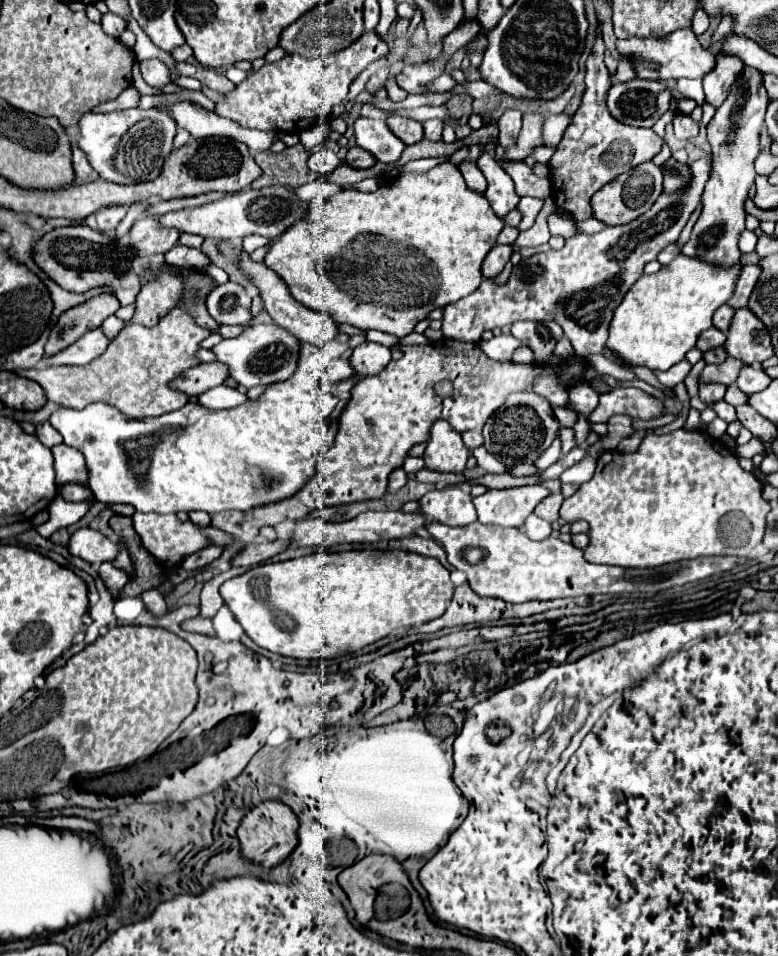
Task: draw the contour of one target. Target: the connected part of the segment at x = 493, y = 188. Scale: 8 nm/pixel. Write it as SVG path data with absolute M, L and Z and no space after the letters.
M483 153L477 161L477 167L481 169L481 173L485 175L487 179L487 191L485 191L485 197L487 201L491 203L493 211L503 217L507 215L511 209L517 207L519 203L519 195L515 193L515 187L513 187L513 179L497 165L497 161L489 155L489 153Z

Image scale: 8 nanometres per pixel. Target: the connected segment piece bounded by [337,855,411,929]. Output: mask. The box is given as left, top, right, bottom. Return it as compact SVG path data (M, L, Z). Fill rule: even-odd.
M369 855L359 863L343 869L337 877L341 889L347 893L355 917L361 925L369 929L373 921L373 901L377 889L385 883L399 883L405 889L411 889L407 875L403 873L401 865L389 855Z

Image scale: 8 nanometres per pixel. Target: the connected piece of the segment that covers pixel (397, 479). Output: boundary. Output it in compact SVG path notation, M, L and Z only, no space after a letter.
M403 467L395 469L391 475L389 475L389 485L387 485L387 491L389 493L395 493L399 491L399 487L403 487L407 483L407 473L403 471Z

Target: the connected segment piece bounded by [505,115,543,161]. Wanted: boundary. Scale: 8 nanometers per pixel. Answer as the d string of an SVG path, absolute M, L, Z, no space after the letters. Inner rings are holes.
M523 115L523 129L519 133L517 145L507 149L505 157L511 161L523 161L527 155L531 155L531 149L541 145L541 125L543 119L539 115Z

